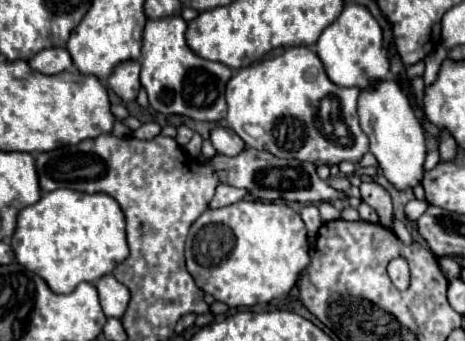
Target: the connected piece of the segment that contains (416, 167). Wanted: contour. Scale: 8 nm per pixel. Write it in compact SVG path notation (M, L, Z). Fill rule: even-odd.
M379 80L373 86L361 90L359 94L359 120L361 130L369 136L369 152L377 158L379 166L385 172L385 178L395 184L399 190L413 188L423 178L423 162L427 156L425 150L425 132L413 114L413 106L407 96L401 92L395 80Z

